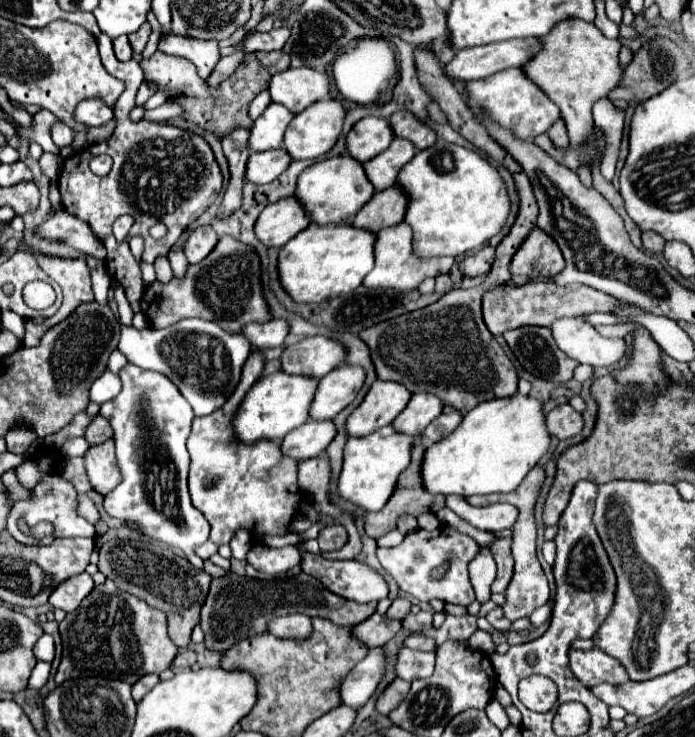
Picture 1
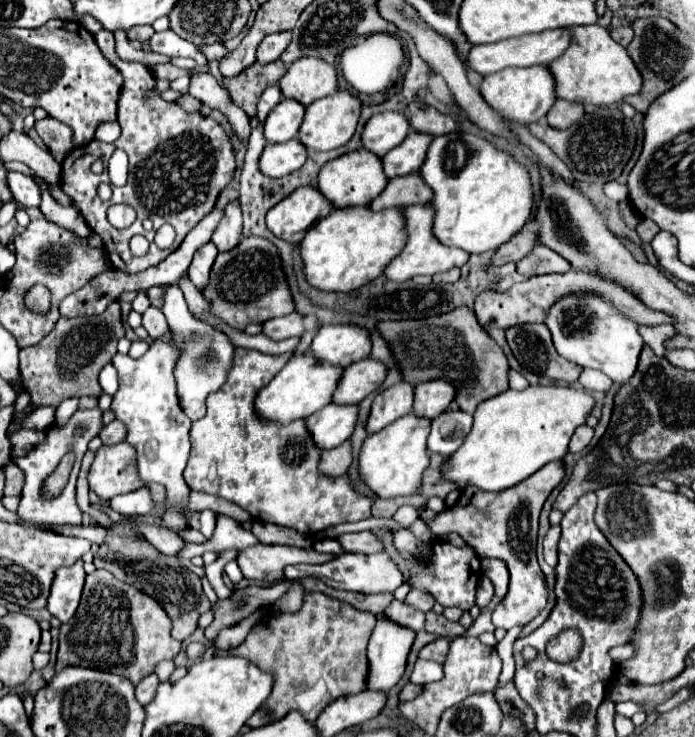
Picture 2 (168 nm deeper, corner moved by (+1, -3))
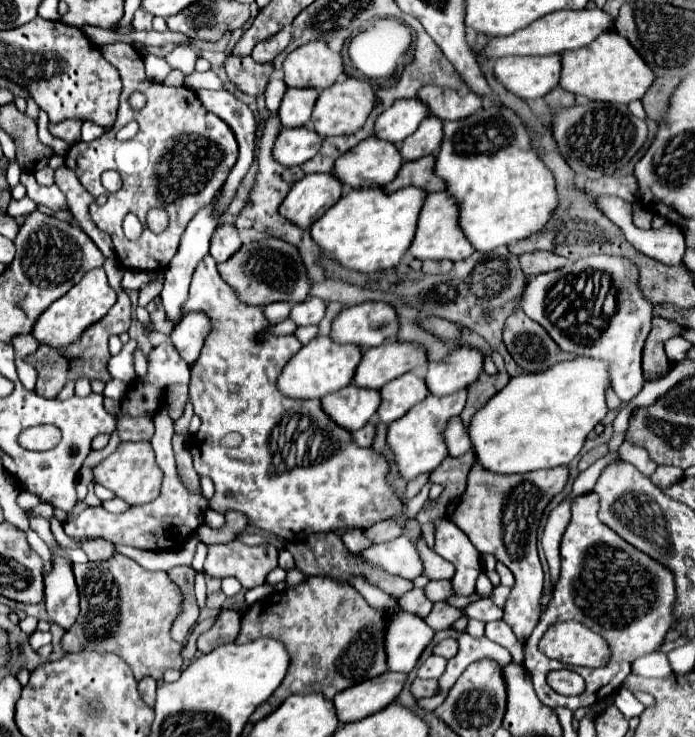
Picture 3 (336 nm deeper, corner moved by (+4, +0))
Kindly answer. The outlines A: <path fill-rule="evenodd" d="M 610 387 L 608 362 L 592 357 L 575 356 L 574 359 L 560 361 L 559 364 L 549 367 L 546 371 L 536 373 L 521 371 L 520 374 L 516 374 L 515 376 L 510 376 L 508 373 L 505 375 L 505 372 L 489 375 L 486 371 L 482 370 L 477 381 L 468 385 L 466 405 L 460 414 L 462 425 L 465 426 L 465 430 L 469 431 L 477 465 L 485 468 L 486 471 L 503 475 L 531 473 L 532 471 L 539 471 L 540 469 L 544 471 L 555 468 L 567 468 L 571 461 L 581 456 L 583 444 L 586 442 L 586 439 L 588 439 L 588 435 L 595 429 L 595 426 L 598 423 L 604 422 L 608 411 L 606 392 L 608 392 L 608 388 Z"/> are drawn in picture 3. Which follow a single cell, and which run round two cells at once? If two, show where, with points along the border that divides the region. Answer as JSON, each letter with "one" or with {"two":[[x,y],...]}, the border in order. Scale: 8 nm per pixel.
{"A":{"two":[[510,376],[506,383],[472,416],[469,430]]}}

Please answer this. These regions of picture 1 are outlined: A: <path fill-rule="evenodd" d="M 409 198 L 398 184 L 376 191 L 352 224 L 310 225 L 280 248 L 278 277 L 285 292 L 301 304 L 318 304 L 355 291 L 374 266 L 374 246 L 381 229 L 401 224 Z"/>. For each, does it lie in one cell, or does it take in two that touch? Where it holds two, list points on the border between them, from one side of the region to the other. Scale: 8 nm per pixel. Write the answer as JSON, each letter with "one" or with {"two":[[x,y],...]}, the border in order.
{"A":{"two":[[352,224],[358,228],[368,229],[376,233]]}}

